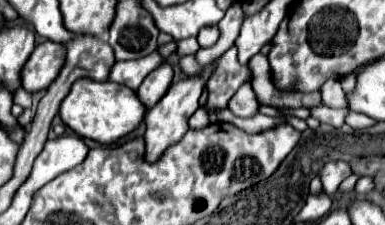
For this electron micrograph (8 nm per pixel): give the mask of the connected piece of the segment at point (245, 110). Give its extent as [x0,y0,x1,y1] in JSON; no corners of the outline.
[227,82,259,118]

